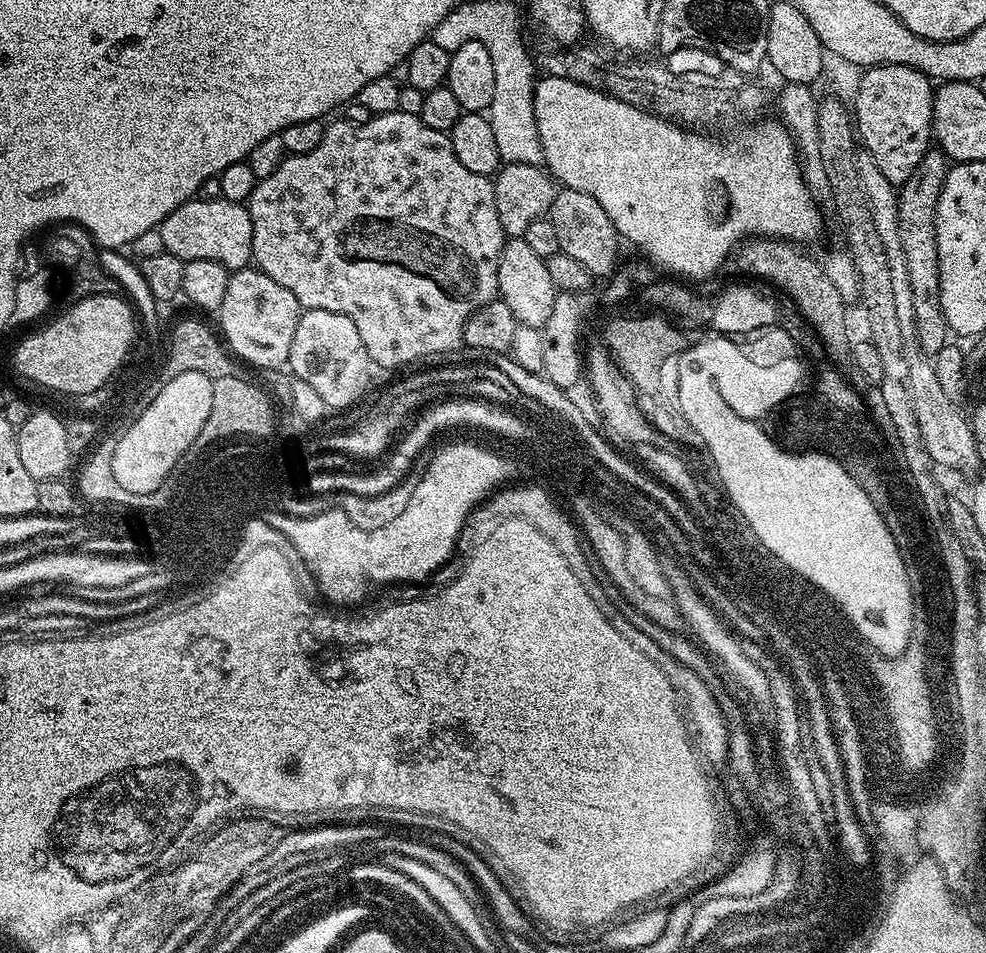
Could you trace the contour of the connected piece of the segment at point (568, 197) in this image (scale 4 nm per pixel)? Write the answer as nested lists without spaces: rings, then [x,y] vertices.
[[[561,187],[552,203],[550,218],[558,233],[560,250],[574,258],[574,262],[582,262],[589,277],[608,278],[617,271],[622,247],[620,231],[614,226],[614,222],[610,222],[610,214],[606,214],[606,210],[602,210],[600,203],[595,198],[590,198],[590,194],[582,194],[582,190]]]

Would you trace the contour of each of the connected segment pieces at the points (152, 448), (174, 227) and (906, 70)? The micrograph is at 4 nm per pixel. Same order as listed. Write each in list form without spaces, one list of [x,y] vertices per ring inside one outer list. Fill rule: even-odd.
[[[183,372],[170,376],[160,393],[134,420],[132,432],[124,436],[120,452],[116,452],[117,489],[122,493],[146,494],[169,479],[173,473],[172,467],[184,451],[196,444],[198,434],[210,414],[212,381],[212,378],[201,372]]]
[[[193,198],[178,206],[159,226],[164,251],[182,261],[209,260],[229,270],[247,268],[252,258],[252,219],[244,204]]]
[[[877,64],[861,75],[854,97],[854,128],[870,160],[895,186],[907,184],[930,147],[933,95],[933,81],[910,66]]]

